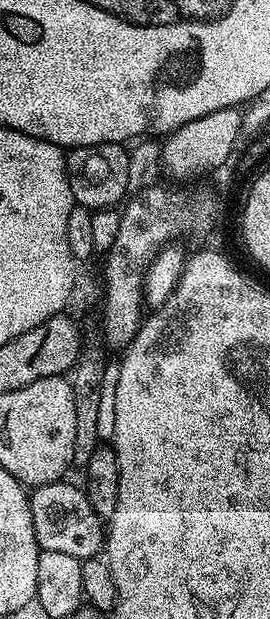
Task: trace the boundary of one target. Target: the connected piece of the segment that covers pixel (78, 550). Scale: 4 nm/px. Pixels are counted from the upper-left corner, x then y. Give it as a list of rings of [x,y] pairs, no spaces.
[[[61,479],[52,485],[38,485],[30,493],[30,511],[34,523],[34,535],[41,549],[63,551],[81,559],[97,556],[106,545],[105,522],[90,507],[90,499],[83,488],[67,485]]]

